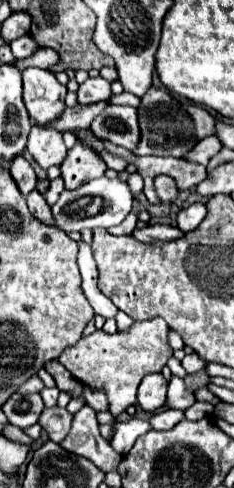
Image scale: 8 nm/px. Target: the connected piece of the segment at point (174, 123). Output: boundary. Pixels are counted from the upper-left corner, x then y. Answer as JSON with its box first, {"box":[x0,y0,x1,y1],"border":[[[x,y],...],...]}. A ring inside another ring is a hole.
{"box":[134,88,214,158],"border":[[[150,88],[150,92],[146,92],[146,96],[142,96],[138,116],[140,116],[140,124],[142,124],[142,144],[138,144],[138,152],[134,152],[134,154],[168,156],[168,146],[174,146],[172,156],[184,158],[198,144],[198,140],[214,134],[214,116],[208,110],[204,110],[188,100],[184,100],[184,104],[182,104],[182,100],[172,96],[168,90]]]}

